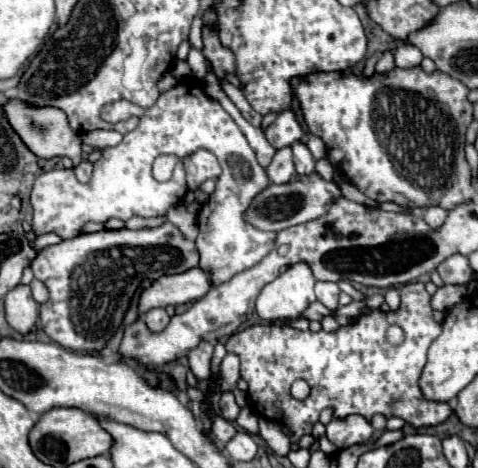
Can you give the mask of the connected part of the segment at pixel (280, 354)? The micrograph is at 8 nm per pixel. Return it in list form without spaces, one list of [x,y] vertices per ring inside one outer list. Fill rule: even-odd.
[[[411,282],[411,284],[401,286],[401,306],[397,310],[383,312],[383,310],[375,308],[369,314],[361,314],[353,324],[339,326],[335,332],[325,332],[325,330],[301,332],[301,330],[293,330],[289,326],[279,328],[279,326],[271,326],[271,324],[257,324],[257,326],[249,326],[241,332],[235,332],[227,340],[225,346],[227,346],[227,352],[237,354],[241,360],[241,376],[249,384],[247,394],[249,394],[251,410],[261,418],[269,418],[269,420],[275,420],[279,424],[283,422],[285,426],[289,426],[293,432],[291,442],[297,442],[301,436],[311,434],[313,424],[319,420],[319,414],[325,408],[331,408],[333,416],[339,420],[351,416],[351,414],[359,414],[365,420],[371,420],[375,414],[383,414],[385,418],[399,416],[413,428],[437,426],[437,424],[445,422],[453,414],[449,402],[425,400],[421,386],[419,386],[419,378],[421,378],[421,372],[427,362],[427,350],[439,334],[441,334],[441,324],[437,324],[433,318],[431,294],[425,290],[425,284]],[[389,324],[399,324],[403,328],[403,332],[405,332],[403,344],[393,346],[387,342],[385,330]],[[299,378],[311,386],[311,392],[305,400],[295,400],[289,392],[291,384]]]

